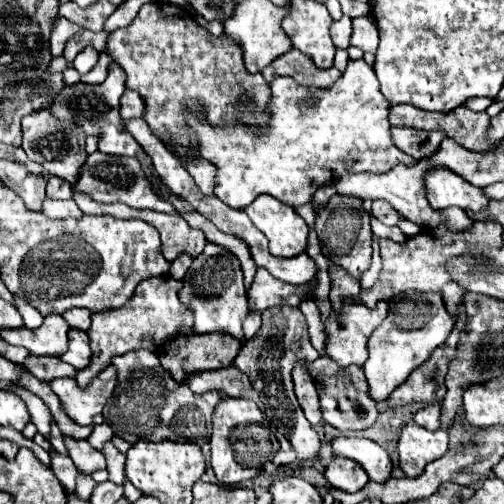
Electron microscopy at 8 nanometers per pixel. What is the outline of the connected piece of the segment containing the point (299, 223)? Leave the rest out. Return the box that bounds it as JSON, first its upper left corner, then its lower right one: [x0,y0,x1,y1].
[244,196,308,258]

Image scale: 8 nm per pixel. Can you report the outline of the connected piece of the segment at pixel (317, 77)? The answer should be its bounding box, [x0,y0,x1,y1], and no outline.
[262,48,342,88]

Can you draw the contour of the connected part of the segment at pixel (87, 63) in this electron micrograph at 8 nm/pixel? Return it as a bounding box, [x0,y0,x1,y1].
[72,47,98,74]

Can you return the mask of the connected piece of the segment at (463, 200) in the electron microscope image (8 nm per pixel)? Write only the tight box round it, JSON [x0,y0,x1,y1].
[424,168,490,210]

